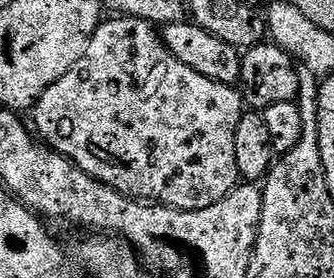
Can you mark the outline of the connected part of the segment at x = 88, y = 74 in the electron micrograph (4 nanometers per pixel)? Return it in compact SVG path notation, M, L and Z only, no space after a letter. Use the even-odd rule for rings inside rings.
M114 16L110 19L111 22L103 21L96 33L91 34L90 41L86 43L86 50L77 64L67 74L60 76L60 80L56 80L56 84L52 84L52 88L48 88L44 96L40 96L32 111L35 126L33 129L37 137L51 150L77 164L85 174L126 198L170 206L173 210L203 210L216 204L224 196L228 196L240 182L236 168L236 124L244 113L241 93L235 87L208 80L200 76L200 72L188 68L188 64L184 64L171 54L155 27L149 22L123 16Z

